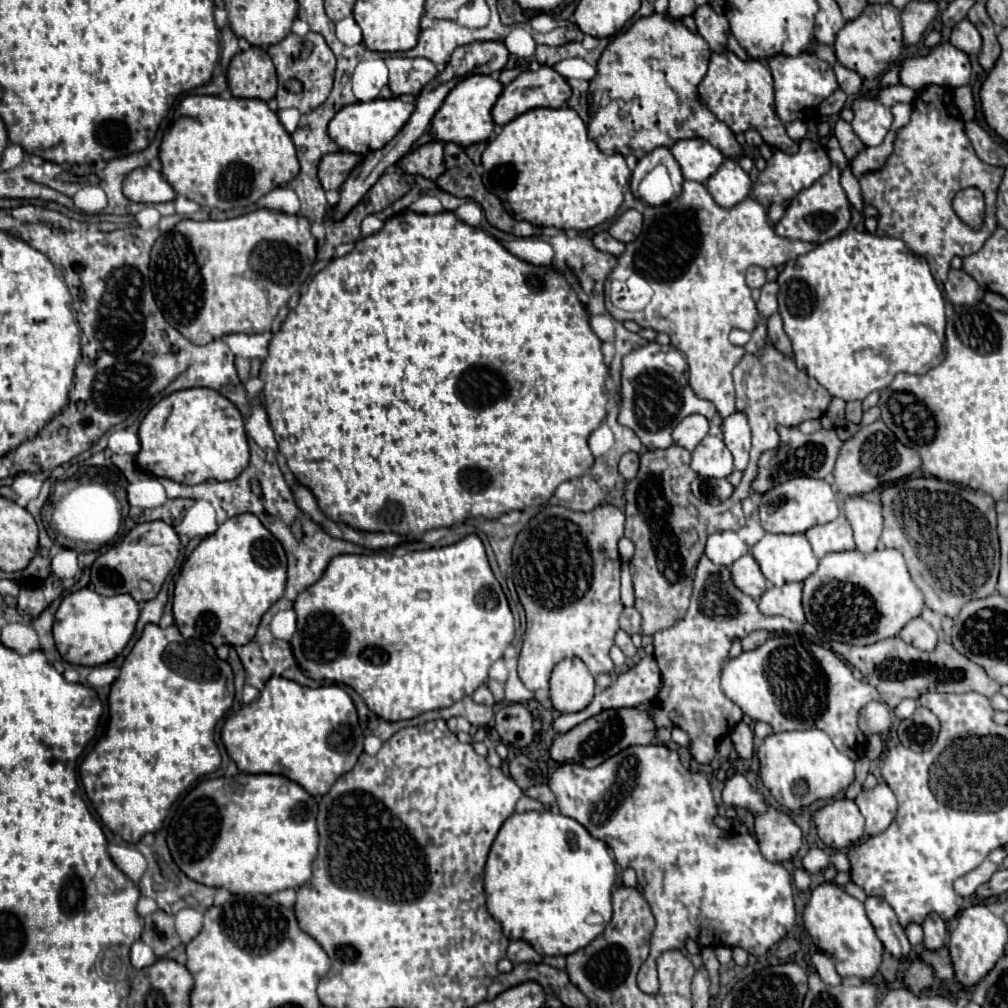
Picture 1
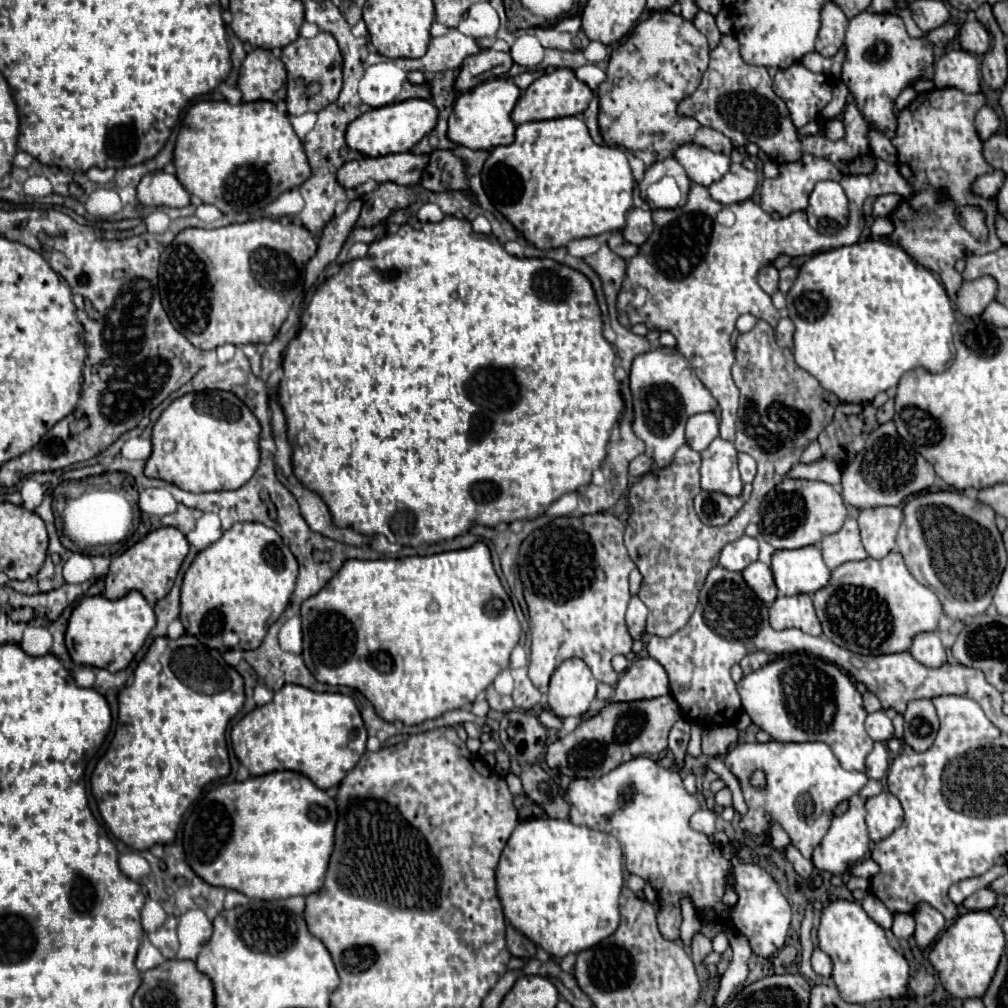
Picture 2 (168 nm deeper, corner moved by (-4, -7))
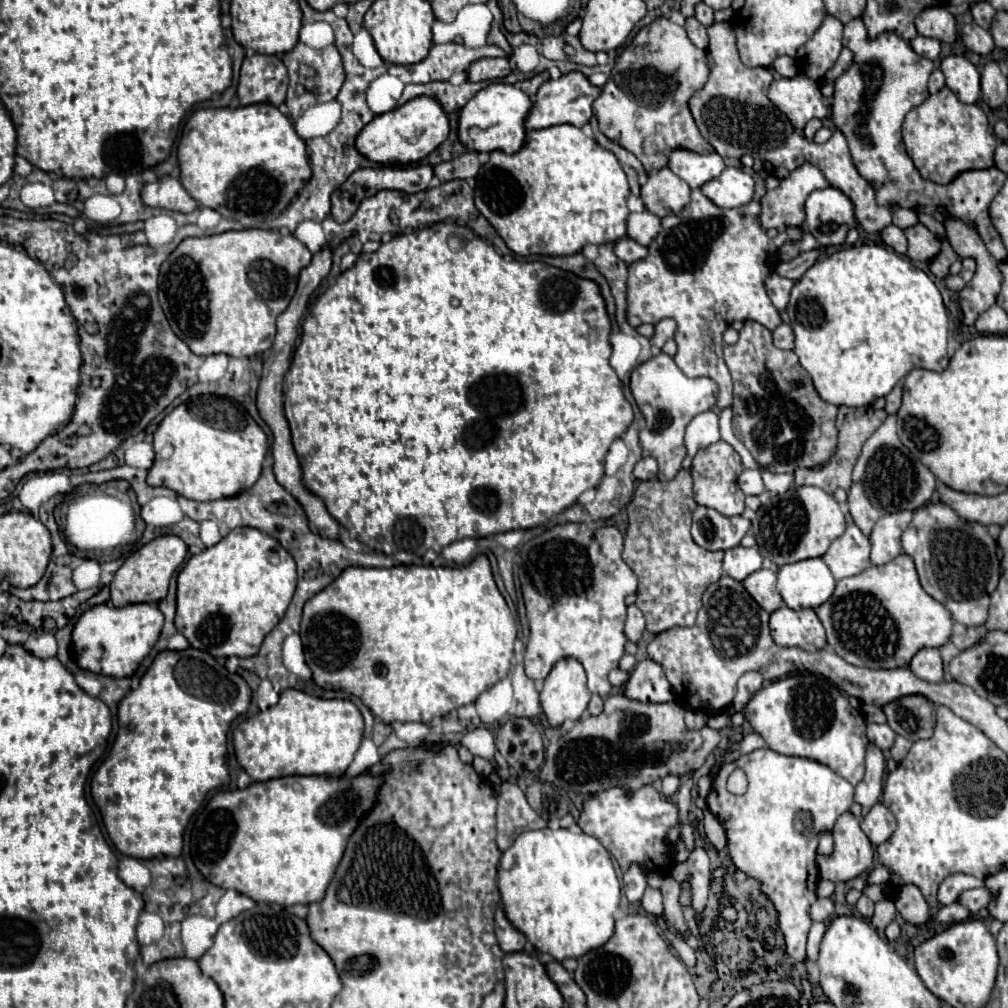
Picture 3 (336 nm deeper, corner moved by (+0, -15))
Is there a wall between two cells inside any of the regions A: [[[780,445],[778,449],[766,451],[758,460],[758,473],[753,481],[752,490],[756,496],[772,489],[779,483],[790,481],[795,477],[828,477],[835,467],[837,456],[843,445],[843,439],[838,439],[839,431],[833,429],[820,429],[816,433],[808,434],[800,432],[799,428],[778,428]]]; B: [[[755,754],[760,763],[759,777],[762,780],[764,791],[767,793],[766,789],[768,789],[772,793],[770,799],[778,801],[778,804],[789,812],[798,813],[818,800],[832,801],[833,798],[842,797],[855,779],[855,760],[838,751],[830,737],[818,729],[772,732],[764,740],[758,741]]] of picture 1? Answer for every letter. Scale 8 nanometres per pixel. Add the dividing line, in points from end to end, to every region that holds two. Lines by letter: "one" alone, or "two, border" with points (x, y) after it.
A: one
B: one

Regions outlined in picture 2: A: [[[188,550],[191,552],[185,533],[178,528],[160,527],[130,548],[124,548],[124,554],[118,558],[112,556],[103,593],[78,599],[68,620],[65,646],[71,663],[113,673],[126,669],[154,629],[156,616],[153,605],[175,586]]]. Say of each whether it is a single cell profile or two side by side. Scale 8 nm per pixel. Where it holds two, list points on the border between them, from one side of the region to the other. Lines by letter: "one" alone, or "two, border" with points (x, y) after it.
A: two, border (102, 594), (109, 599), (116, 599), (128, 591), (136, 590), (152, 605)

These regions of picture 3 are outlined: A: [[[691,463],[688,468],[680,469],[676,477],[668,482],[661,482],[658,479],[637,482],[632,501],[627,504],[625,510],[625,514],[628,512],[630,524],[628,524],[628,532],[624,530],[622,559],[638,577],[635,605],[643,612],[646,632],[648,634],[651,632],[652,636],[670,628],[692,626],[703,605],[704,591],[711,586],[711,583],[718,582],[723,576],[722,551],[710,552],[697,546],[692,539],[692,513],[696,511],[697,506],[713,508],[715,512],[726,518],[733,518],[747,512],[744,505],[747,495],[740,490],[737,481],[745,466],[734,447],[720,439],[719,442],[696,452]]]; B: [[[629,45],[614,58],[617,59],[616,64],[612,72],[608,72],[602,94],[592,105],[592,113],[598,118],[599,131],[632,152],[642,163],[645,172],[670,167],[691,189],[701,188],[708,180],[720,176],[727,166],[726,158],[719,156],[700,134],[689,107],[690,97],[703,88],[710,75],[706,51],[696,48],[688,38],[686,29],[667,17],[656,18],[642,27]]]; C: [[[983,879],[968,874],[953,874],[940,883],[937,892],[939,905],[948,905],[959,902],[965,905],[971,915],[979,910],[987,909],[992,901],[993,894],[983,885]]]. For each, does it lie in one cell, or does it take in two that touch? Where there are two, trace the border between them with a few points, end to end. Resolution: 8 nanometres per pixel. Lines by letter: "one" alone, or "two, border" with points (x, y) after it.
A: two, border (689, 467), (692, 480), (692, 498), (697, 505)
B: two, border (714, 151), (698, 153), (689, 149), (677, 148), (668, 156), (667, 166)
C: two, border (983, 885), (964, 890), (955, 899), (956, 901)

